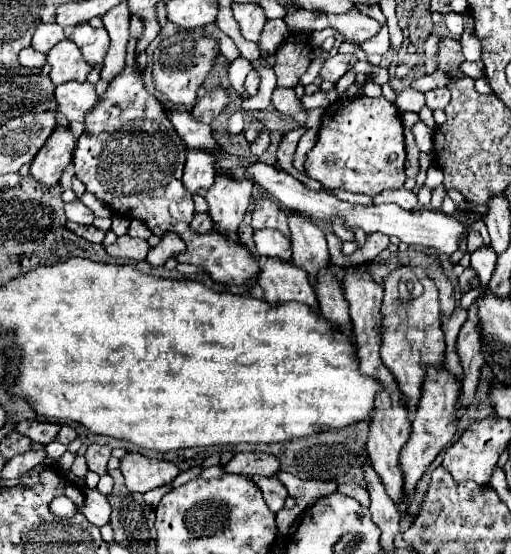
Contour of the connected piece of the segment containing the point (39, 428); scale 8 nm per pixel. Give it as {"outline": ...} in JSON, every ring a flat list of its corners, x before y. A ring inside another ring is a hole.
{"outline":[[19,421,17,423,19,433,23,433,35,443,41,443,43,447,55,441,59,429,61,429,61,423,49,423,49,421]]}

